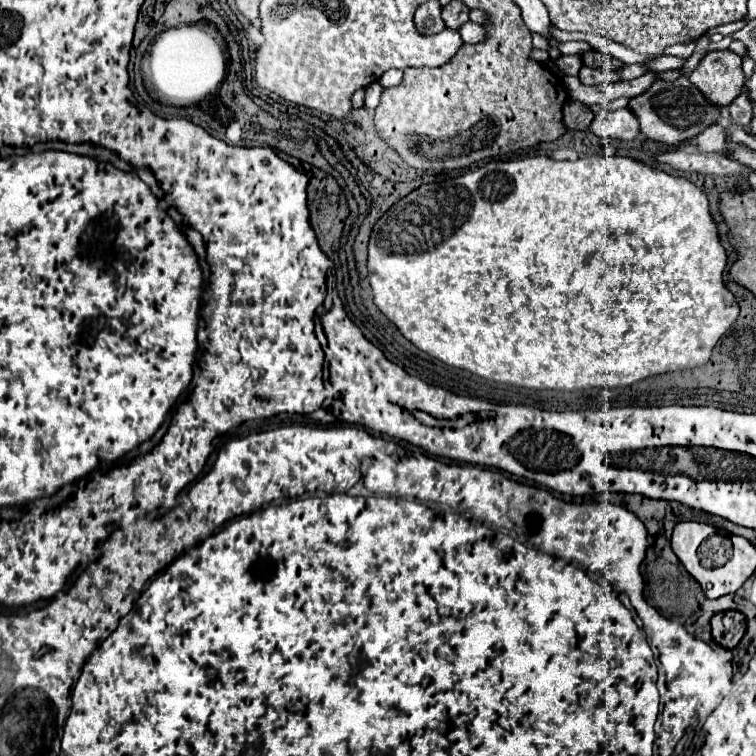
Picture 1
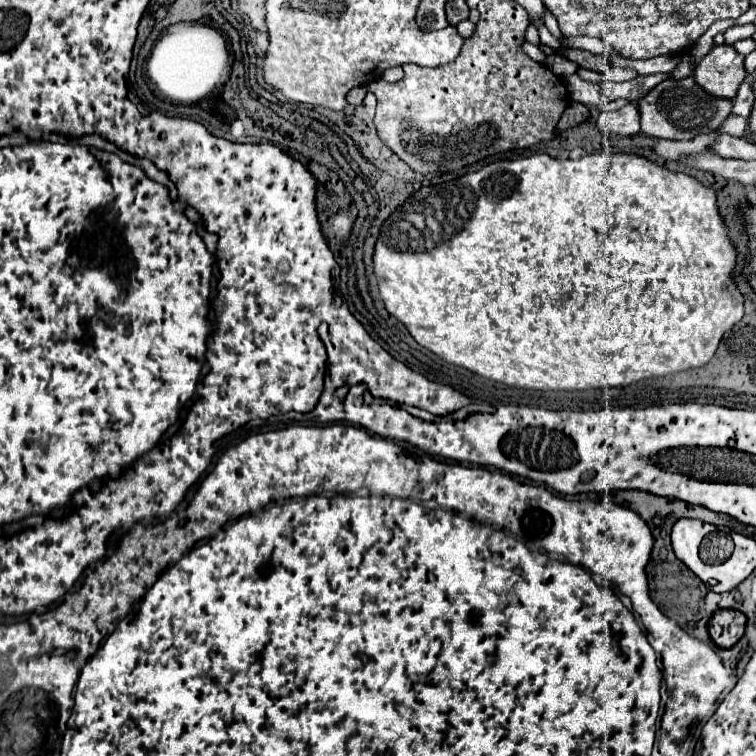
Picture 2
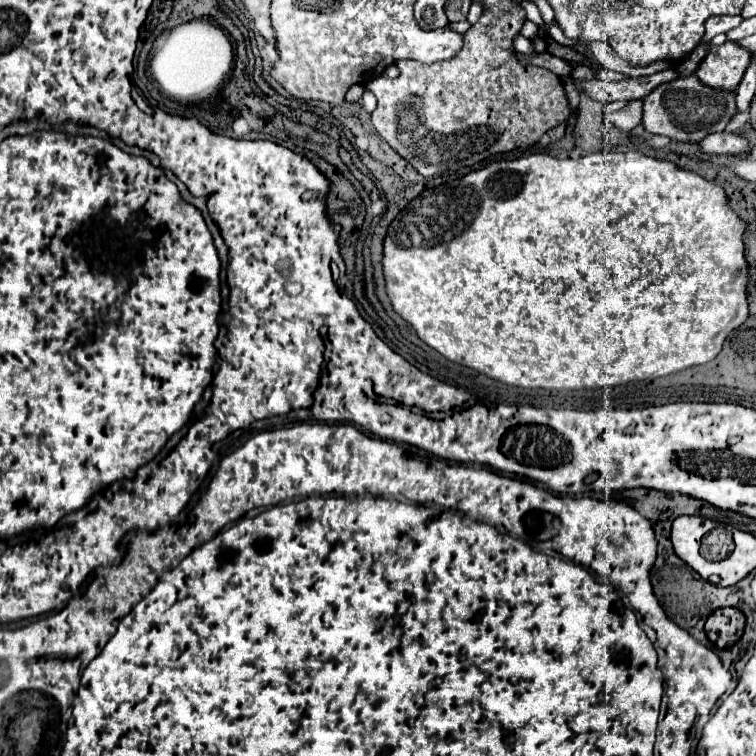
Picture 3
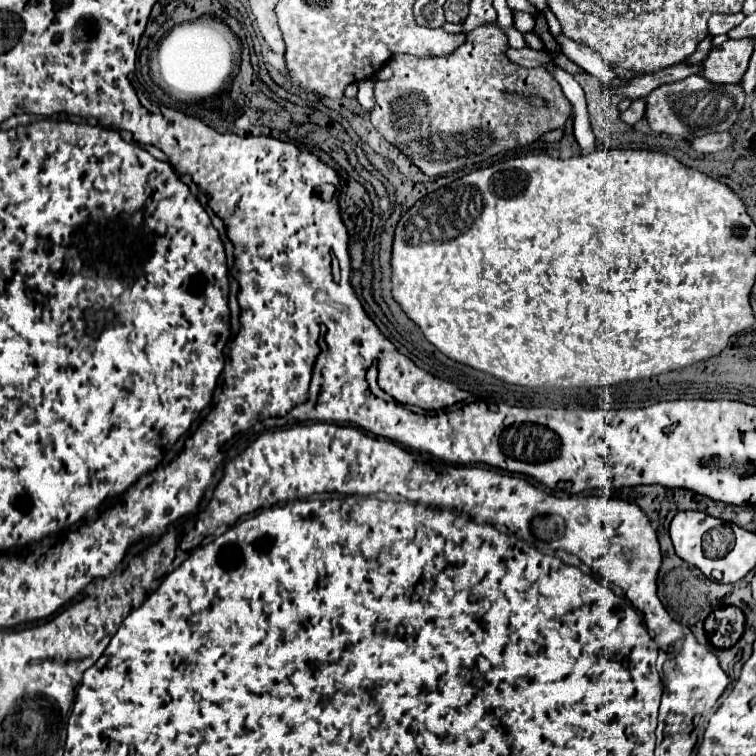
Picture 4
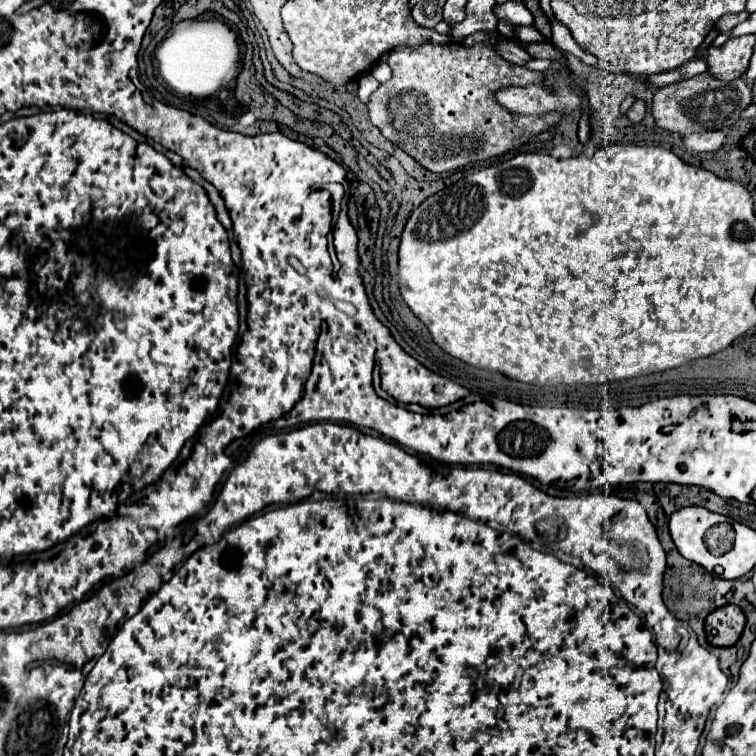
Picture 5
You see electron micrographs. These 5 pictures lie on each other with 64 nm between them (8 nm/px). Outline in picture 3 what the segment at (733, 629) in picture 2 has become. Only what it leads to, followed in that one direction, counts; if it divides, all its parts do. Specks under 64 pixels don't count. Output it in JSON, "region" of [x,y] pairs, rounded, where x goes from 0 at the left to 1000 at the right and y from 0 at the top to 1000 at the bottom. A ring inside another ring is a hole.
{"region":[[[952,804],[939,812],[934,820],[934,839],[937,847],[947,857],[966,857],[971,854],[981,836],[984,836],[984,812],[976,804]]]}

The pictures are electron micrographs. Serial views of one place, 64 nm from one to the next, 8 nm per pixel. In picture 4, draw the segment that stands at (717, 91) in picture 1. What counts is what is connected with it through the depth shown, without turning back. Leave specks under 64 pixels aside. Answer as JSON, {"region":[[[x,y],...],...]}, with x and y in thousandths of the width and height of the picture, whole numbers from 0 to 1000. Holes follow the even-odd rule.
{"region":[[[960,53],[955,61],[939,66],[934,82],[929,82],[929,101],[942,111],[976,111],[989,90],[989,79],[997,69],[997,53]]]}

